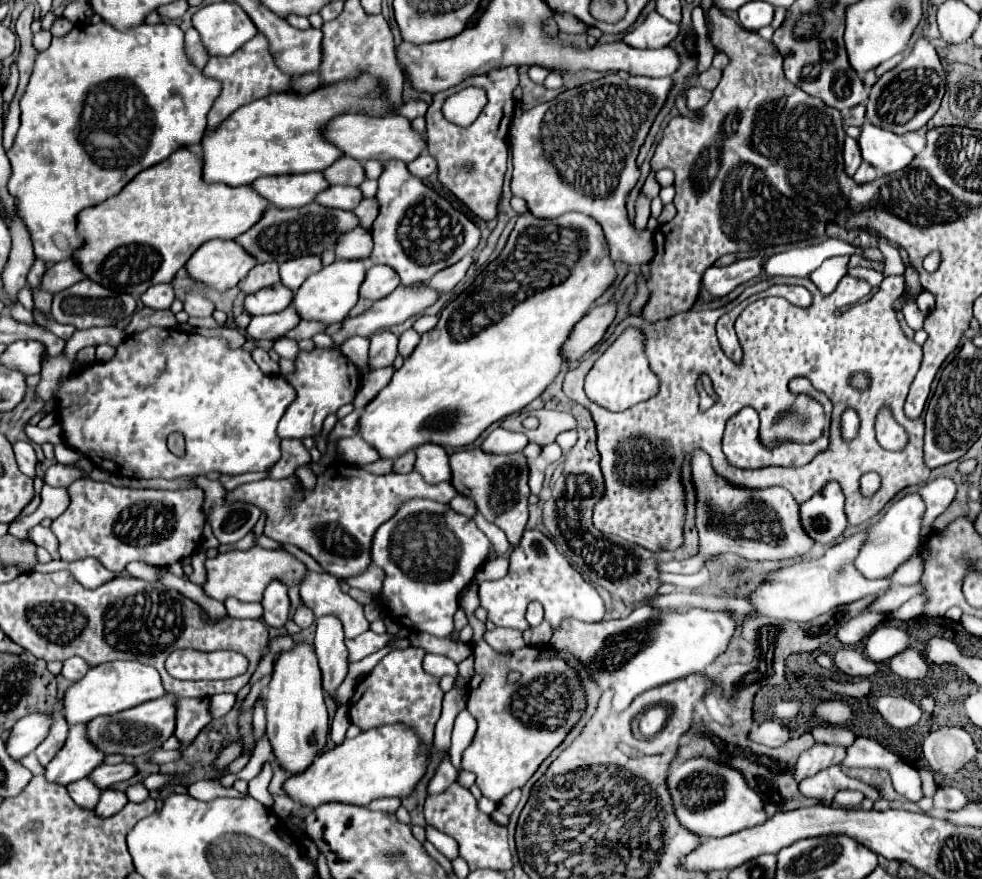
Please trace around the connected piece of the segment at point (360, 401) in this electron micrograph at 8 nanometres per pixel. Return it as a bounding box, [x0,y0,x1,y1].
[353,368,393,410]

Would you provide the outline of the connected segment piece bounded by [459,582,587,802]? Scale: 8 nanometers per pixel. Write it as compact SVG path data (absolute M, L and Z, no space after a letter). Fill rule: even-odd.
M471 582L463 592L459 606L465 610L467 620L473 628L473 656L475 656L475 676L471 678L467 690L469 690L469 700L467 700L467 710L475 716L477 720L477 734L469 748L463 752L463 770L469 770L477 774L477 786L481 788L483 796L491 798L493 802L499 802L505 798L511 790L523 788L527 780L537 772L541 762L565 740L565 736L573 730L573 726L579 722L587 708L587 698L581 688L581 680L563 658L557 656L555 648L537 648L537 646L523 646L515 652L501 654L495 652L485 640L485 624L475 618L475 610L479 606L479 594L477 594L477 584ZM509 672L519 672L521 678L517 682L509 682L507 676ZM543 720L549 720L549 730L543 728Z

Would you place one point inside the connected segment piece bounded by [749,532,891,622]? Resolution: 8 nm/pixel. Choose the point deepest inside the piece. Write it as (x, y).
(801, 592)

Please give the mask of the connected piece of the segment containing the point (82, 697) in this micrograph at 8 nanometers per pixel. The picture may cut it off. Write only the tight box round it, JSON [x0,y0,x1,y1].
[65,662,165,724]

